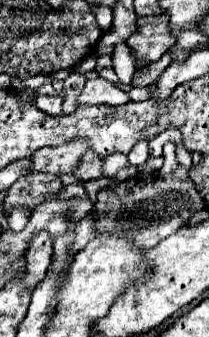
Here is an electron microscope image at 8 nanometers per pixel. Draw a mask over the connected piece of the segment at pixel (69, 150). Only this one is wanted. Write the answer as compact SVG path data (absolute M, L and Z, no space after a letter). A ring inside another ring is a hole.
M73 140L57 148L43 148L31 156L29 172L49 172L49 174L73 174L79 166L81 154L89 148L87 140Z

